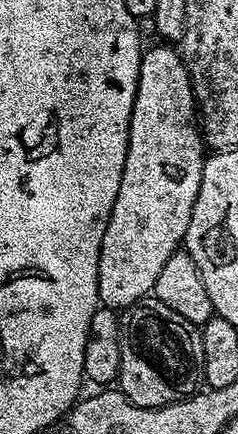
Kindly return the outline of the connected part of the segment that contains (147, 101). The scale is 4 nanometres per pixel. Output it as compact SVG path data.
M157 43L157 48L143 49L140 57L140 69L138 70L138 90L134 98L134 110L130 118L130 138L126 150L126 166L122 170L122 182L118 186L118 198L114 198L114 210L110 210L110 218L106 222L106 234L102 234L102 250L98 262L98 290L100 291L101 305L117 310L129 308L134 302L145 299L155 289L158 282L158 273L164 269L170 254L174 254L184 243L186 226L190 226L190 214L194 210L194 202L198 198L198 186L202 182L202 170L206 159L206 145L201 129L198 127L198 109L196 99L192 93L190 74L184 65L183 55L176 52L175 47L167 43Z

